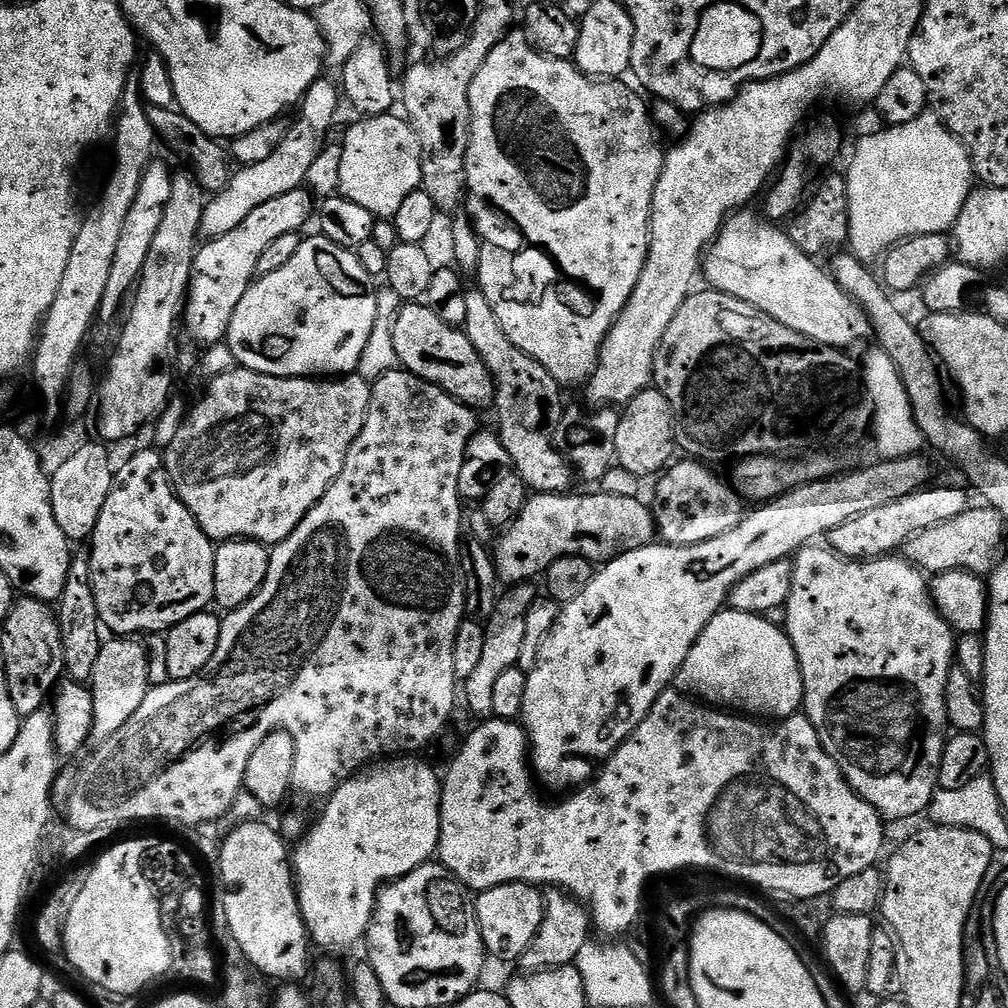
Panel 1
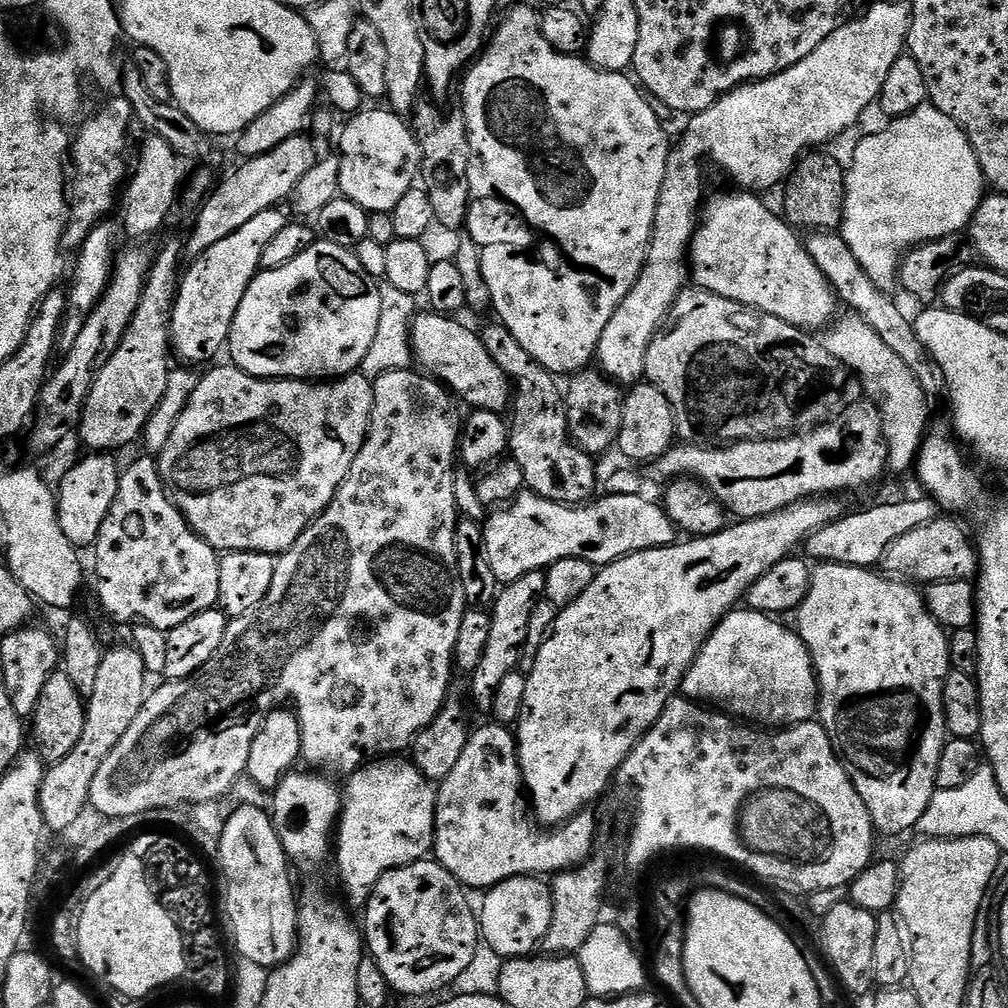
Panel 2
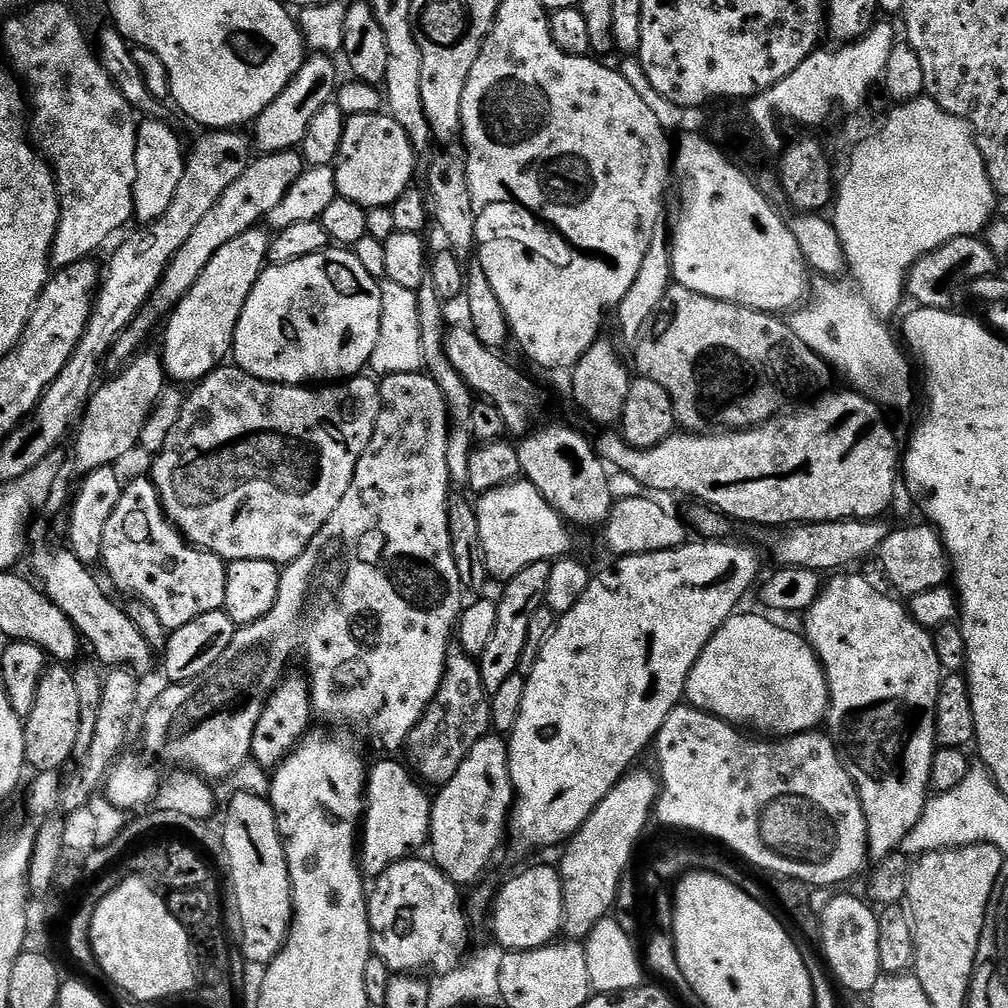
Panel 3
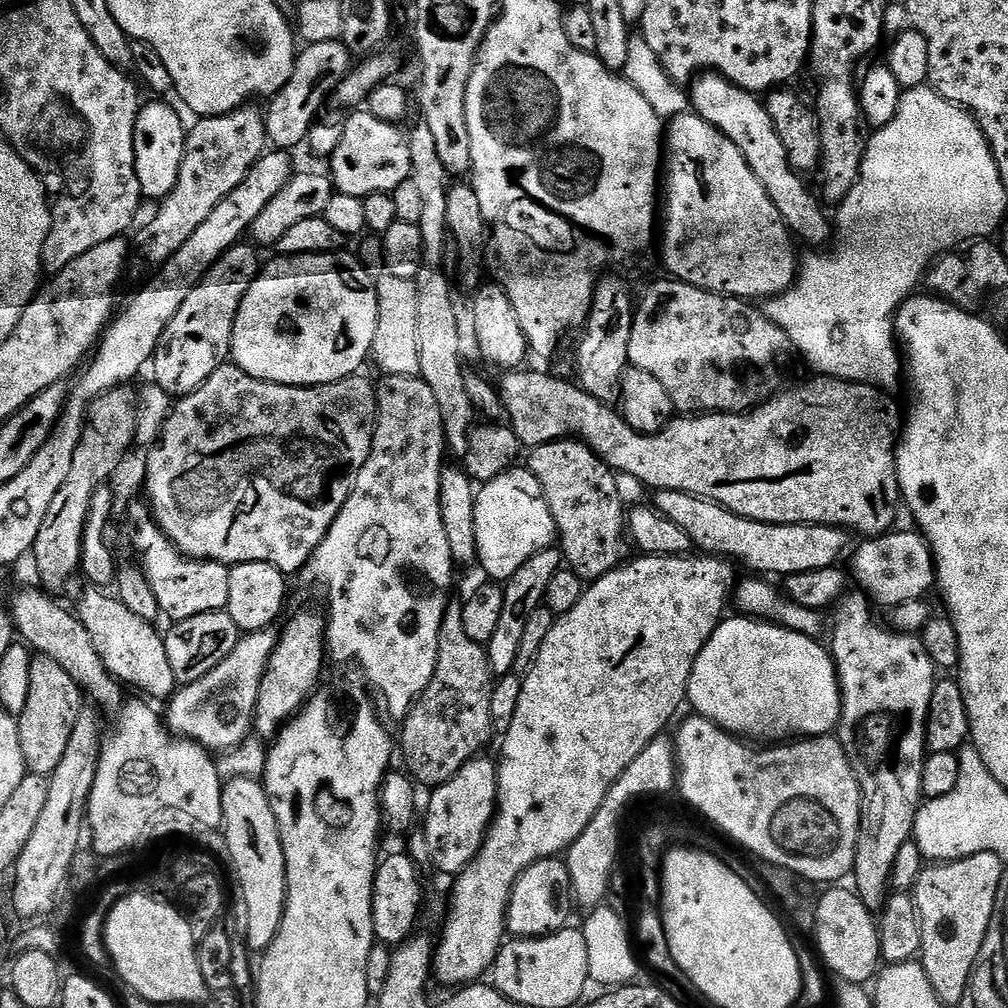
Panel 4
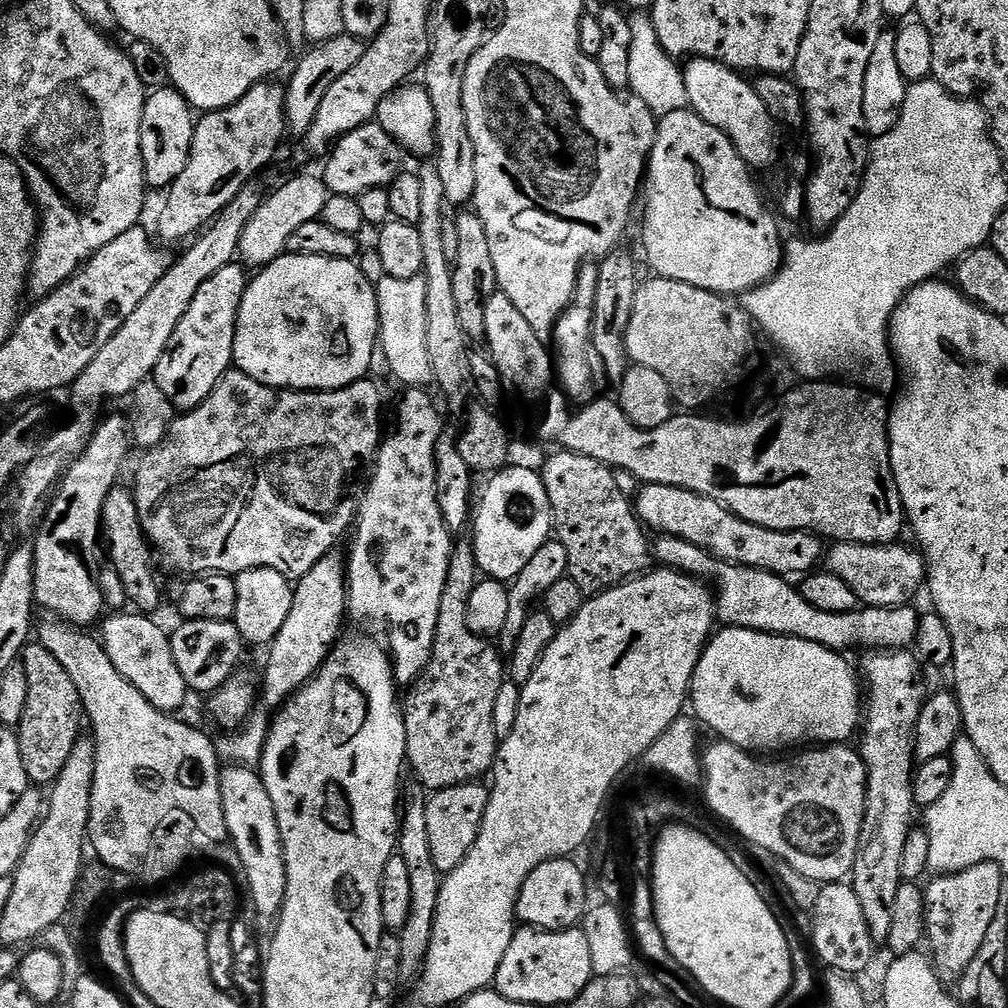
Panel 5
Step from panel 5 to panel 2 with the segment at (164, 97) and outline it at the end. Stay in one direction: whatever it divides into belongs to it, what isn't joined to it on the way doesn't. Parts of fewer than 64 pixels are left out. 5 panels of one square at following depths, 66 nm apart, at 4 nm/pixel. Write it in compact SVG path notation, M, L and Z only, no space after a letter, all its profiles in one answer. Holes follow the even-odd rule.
M149 135L147 139L148 141L140 148L140 161L136 164L136 173L133 176L131 173L130 179L127 181L126 187L122 192L122 208L124 204L124 228L122 224L122 232L123 235L125 232L132 239L129 241L132 242L140 242L143 241L140 240L143 236L154 235L167 222L168 215L171 214L172 207L176 204L176 196L178 200L178 193L185 183L184 168L186 168L186 162L176 155L175 150L170 147L168 141L154 135Z

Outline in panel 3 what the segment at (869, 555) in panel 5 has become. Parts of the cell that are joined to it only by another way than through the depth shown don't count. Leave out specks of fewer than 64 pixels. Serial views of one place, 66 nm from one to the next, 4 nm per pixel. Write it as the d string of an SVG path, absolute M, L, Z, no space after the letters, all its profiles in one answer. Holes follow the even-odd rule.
M927 522L919 523L912 524L909 528L900 528L897 532L896 529L889 531L886 542L882 542L874 555L874 562L880 567L881 574L888 579L887 587L897 588L892 590L904 598L922 594L922 590L945 587L950 580L948 551L944 549L939 532Z

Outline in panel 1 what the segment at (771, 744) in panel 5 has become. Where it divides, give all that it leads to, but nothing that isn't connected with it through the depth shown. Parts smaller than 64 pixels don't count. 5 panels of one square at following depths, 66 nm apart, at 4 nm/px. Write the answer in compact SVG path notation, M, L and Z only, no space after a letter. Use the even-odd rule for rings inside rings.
M731 610L719 612L706 626L706 630L702 630L698 642L694 642L690 654L686 654L686 662L682 662L676 671L675 691L683 692L705 705L720 710L735 710L752 718L787 718L797 715L804 702L800 663L787 631L779 623L771 624L768 620L771 619Z

